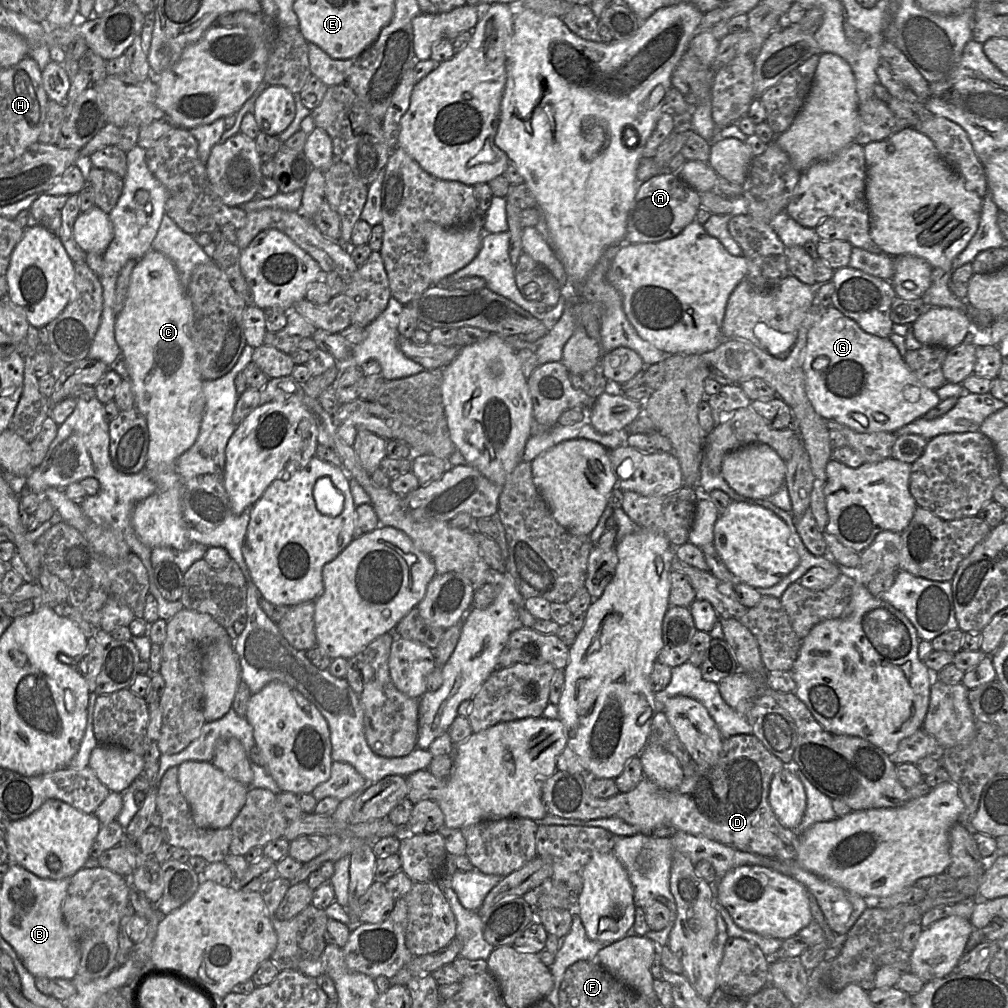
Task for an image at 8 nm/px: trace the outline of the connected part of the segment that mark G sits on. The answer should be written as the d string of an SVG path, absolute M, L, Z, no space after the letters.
M833 306L808 332L803 371L815 411L860 433L896 432L940 402L936 391L925 387L909 369L889 337L865 332Z

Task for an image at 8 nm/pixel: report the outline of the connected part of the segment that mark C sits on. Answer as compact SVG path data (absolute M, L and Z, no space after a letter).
M148 251L131 273L114 331L132 384L134 406L145 417L150 436L144 470L156 482L157 490L136 505L132 526L151 548L182 550L192 543L183 526L179 478L173 470L177 459L195 443L205 411L204 380L192 339L192 324L192 303L173 262L159 251Z

